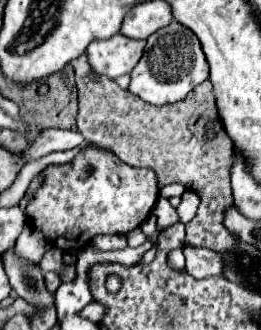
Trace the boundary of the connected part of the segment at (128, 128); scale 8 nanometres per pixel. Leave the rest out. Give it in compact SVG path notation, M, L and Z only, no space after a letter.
M82 54L80 58L72 60L74 72L76 72L76 86L78 86L78 130L86 138L86 142L110 148L122 162L134 168L150 168L154 170L158 178L158 186L174 184L180 182L186 186L186 190L196 190L200 194L200 208L194 220L186 224L186 242L184 246L202 246L202 248L212 248L214 252L226 252L228 248L234 248L238 238L230 234L222 220L224 220L224 208L232 204L232 188L230 188L230 178L228 178L228 168L232 164L232 140L228 138L226 132L220 132L214 140L204 140L204 130L210 120L216 118L216 100L212 94L212 84L210 80L204 80L200 86L196 86L184 100L176 104L164 104L164 106L154 106L144 100L140 100L136 94L130 90L122 90L116 80L96 74L90 64L88 56Z

